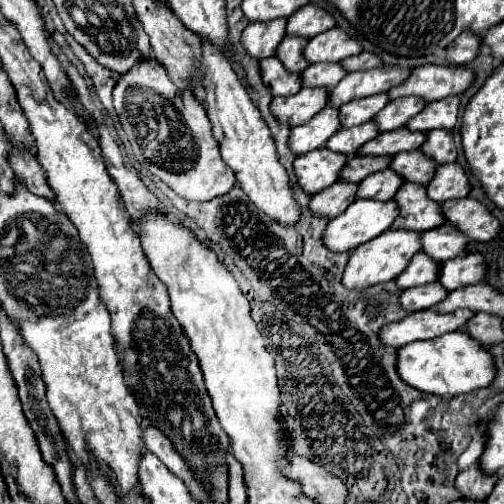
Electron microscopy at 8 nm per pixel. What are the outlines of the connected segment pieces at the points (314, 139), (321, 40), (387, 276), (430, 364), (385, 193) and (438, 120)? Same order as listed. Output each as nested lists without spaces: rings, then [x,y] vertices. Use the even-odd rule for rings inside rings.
[[[325,107],[311,121],[307,121],[299,127],[291,127],[291,135],[287,139],[287,145],[295,155],[305,155],[313,149],[323,147],[325,141],[335,131],[339,131],[339,109]]]
[[[329,29],[313,39],[303,49],[303,57],[309,63],[337,63],[345,57],[357,55],[361,51],[361,45],[351,39],[347,33],[341,29]]]
[[[387,229],[379,237],[359,245],[349,253],[347,267],[343,271],[343,287],[347,289],[367,289],[373,287],[375,283],[387,283],[395,279],[409,263],[409,259],[421,249],[419,235],[415,231],[403,231],[403,229]]]
[[[455,331],[429,341],[415,341],[397,349],[397,371],[407,385],[423,393],[455,397],[479,387],[487,387],[495,375],[495,363],[485,347],[465,335],[465,331]]]
[[[383,169],[375,175],[369,175],[359,183],[357,199],[377,199],[377,201],[389,201],[395,191],[401,187],[403,179],[389,169]]]
[[[451,95],[433,103],[427,103],[421,113],[409,119],[407,129],[409,131],[431,131],[431,129],[453,129],[457,123],[459,113],[459,97]]]

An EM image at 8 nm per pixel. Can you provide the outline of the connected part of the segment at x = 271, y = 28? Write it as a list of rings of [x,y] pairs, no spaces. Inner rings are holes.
[[[275,19],[271,23],[249,23],[239,41],[251,57],[271,57],[279,41],[285,37],[285,23],[287,19]]]

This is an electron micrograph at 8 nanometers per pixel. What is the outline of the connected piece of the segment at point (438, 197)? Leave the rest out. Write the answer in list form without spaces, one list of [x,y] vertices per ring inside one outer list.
[[[447,163],[447,165],[437,165],[433,179],[431,183],[427,183],[425,189],[429,199],[443,203],[447,199],[467,197],[471,187],[465,171],[457,163]]]

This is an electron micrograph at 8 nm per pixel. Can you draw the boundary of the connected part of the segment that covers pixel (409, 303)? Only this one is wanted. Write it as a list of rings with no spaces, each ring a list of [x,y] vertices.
[[[439,281],[437,283],[427,283],[427,285],[405,289],[399,295],[399,305],[407,313],[413,313],[413,311],[435,307],[441,299],[445,299],[445,295],[447,295],[447,289]]]

